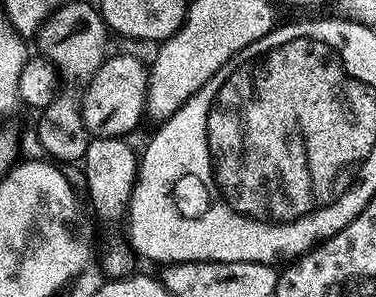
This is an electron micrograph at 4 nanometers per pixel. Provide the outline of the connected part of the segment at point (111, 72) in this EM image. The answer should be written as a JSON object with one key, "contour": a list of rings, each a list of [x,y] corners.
{"contour":[[[129,53],[106,56],[96,73],[88,78],[89,86],[79,98],[81,118],[90,134],[98,137],[125,137],[147,113],[149,71],[146,62]]]}

